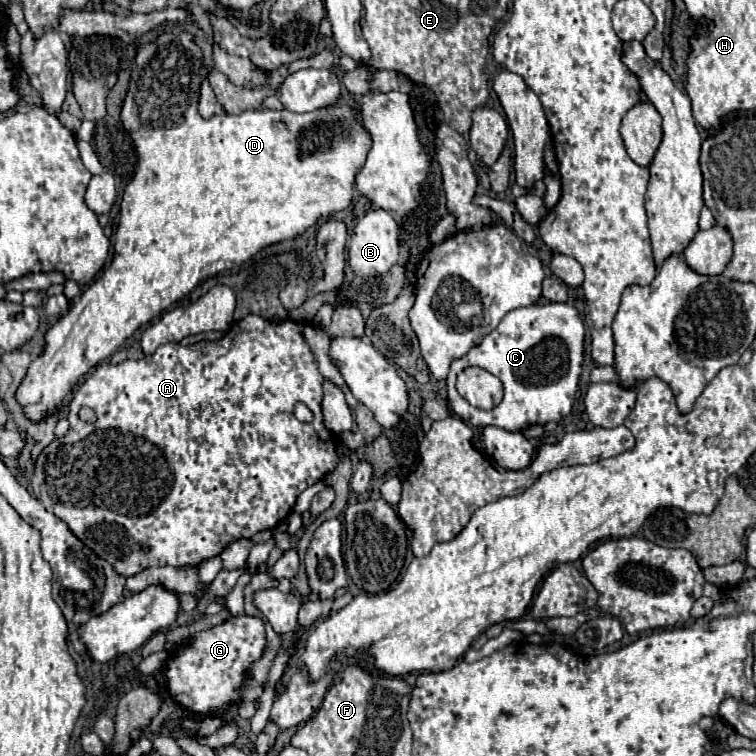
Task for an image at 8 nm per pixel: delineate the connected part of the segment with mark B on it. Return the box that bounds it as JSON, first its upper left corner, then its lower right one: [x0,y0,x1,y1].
[348,209,400,275]

